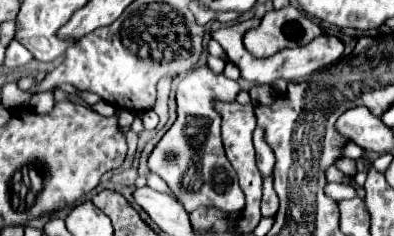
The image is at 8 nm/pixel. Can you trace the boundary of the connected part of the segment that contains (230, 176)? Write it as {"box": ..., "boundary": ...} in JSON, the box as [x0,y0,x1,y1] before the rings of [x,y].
{"box":[147,66,245,212],"boundary":[[[197,66],[185,74],[177,86],[177,120],[153,148],[147,164],[175,192],[187,212],[199,206],[213,206],[223,212],[245,208],[245,196],[237,184],[237,174],[229,164],[221,144],[221,116],[213,108],[215,100],[235,100],[239,84],[213,74],[209,66]]]}

